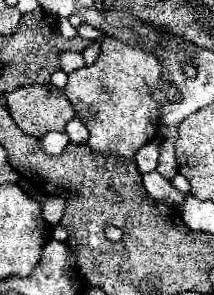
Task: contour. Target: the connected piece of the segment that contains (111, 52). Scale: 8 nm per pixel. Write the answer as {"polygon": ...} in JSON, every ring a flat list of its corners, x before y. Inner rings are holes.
{"polygon":[[82,24,78,34,100,40,100,56,92,66,68,74,68,84,64,88,66,98,72,106,86,108,80,112,80,120,90,132,88,146,92,150,134,160,136,150,156,138,160,108,170,102,168,92,174,84,162,78,162,64,158,58,142,50,138,44,126,44,88,24]]}

